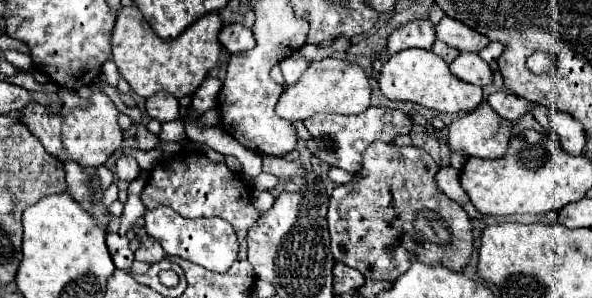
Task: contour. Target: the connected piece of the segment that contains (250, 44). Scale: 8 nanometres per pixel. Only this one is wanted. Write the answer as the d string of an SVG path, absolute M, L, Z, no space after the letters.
M241 23L223 27L219 33L219 41L229 53L243 53L243 51L249 51L255 47L255 39L253 39L251 29L243 27Z

